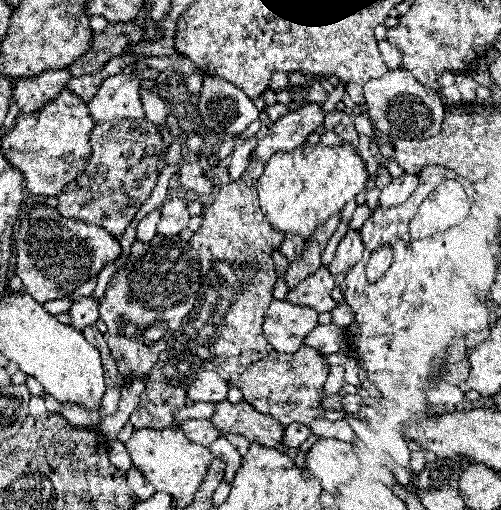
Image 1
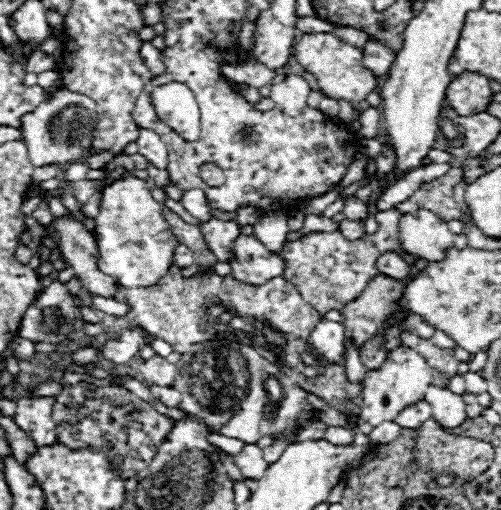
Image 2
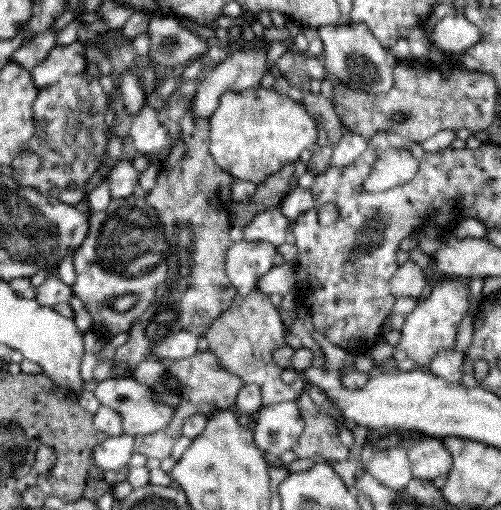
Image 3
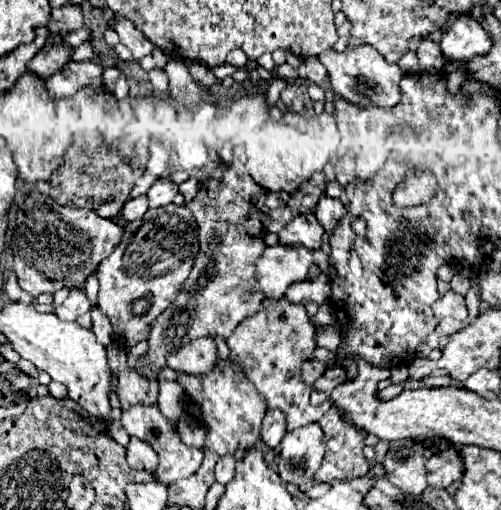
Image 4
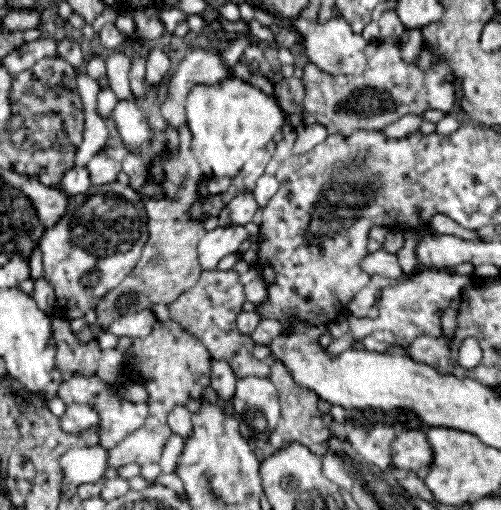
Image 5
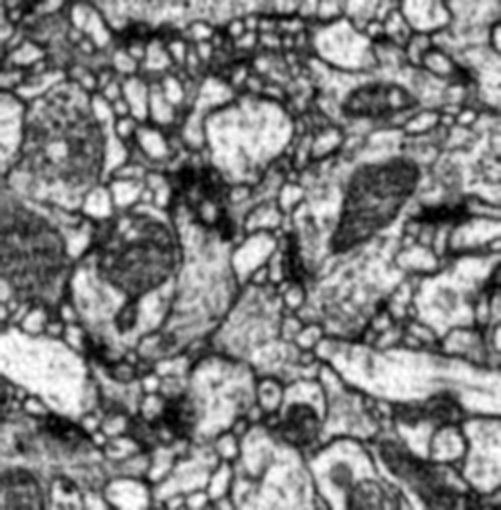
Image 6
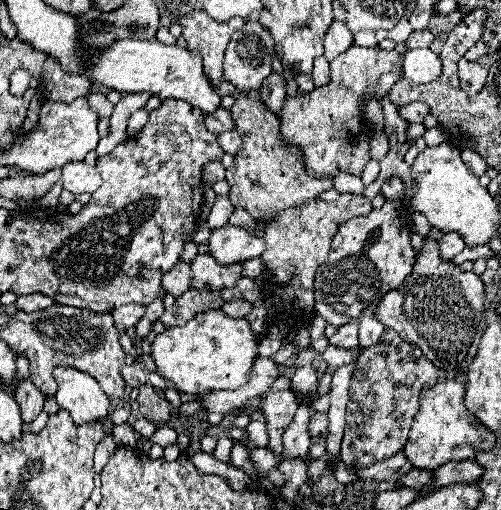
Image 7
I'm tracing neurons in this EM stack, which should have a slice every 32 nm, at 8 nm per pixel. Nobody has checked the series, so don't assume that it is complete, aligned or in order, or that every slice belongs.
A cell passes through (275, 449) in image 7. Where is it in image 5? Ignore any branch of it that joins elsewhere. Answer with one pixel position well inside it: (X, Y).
(137, 72)

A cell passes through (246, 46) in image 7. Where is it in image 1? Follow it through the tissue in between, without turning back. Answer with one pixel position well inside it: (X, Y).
(331, 459)

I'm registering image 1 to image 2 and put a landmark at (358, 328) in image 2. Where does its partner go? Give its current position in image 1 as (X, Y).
(224, 415)

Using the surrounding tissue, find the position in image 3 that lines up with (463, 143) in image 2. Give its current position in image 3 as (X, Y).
(375, 456)

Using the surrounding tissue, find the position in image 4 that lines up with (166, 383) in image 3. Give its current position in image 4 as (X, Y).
(192, 411)

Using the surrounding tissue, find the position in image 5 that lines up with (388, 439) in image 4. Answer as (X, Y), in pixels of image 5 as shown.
(344, 405)

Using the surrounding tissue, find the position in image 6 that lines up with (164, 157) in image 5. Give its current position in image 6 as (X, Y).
(186, 171)

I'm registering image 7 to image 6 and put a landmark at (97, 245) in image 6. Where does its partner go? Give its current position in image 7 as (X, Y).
(379, 298)

